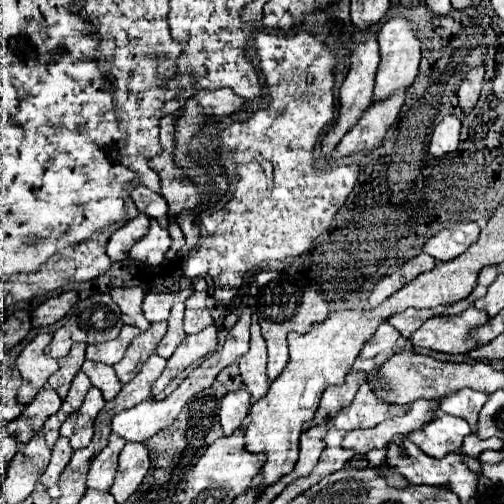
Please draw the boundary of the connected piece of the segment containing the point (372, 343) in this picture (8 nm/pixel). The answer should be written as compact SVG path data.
M388 322L380 324L378 330L376 330L376 336L372 336L372 338L364 344L360 358L366 360L366 358L374 358L374 356L378 356L378 354L382 354L382 352L388 352L390 348L394 348L394 344L396 344L398 338L400 338L400 332L398 332L394 326L390 326Z

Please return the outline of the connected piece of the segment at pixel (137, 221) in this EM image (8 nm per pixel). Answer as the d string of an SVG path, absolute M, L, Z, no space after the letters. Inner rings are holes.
M138 214L134 220L126 222L122 228L118 228L110 240L108 240L108 258L112 262L122 262L124 258L128 258L130 248L146 236L146 232L150 230L150 220L142 214Z

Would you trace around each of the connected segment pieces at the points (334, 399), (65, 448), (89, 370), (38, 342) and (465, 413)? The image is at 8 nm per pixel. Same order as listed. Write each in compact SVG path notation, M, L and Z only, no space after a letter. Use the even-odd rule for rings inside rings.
M352 372L346 376L346 382L342 386L328 386L326 392L322 394L322 400L320 400L314 420L306 426L314 426L314 424L320 424L322 420L326 420L328 416L330 418L336 416L344 406L348 406L354 400L358 386L360 386L358 374L352 374Z
M64 436L58 438L58 442L56 442L56 446L54 446L54 450L52 450L52 460L50 460L44 476L40 478L40 484L42 484L42 486L50 488L50 486L58 484L58 478L60 478L62 470L66 468L66 464L70 462L72 452L74 452L74 450L70 448L70 442L68 442Z
M86 360L86 362L82 364L82 372L90 378L92 386L96 386L96 388L102 392L102 396L104 396L106 402L112 400L112 398L120 392L120 388L122 388L122 384L120 384L120 380L116 378L112 366Z
M42 332L38 334L16 358L16 368L22 378L22 386L18 390L18 402L22 406L30 404L38 390L48 382L48 378L58 370L58 362L44 354L44 348L50 344L52 336Z
M462 388L462 390L458 390L458 392L448 394L448 396L442 400L440 410L442 410L444 414L464 418L464 420L472 426L472 430L476 430L478 412L482 410L482 406L484 406L486 400L488 400L488 394L476 392L476 390L470 390L470 388Z

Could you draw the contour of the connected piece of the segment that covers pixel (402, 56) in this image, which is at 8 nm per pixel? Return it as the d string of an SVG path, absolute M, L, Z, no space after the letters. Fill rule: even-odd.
M394 16L390 22L384 24L384 28L378 34L378 46L380 46L380 64L378 64L372 102L386 100L392 94L396 94L398 90L406 90L408 86L412 86L412 82L418 74L418 64L420 64L420 42L418 42L410 22L406 22L400 16Z

